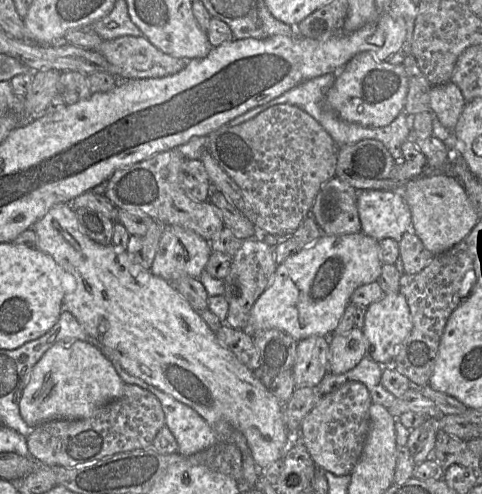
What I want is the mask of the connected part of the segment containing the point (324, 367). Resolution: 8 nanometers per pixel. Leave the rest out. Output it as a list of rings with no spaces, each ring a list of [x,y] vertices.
[[[310,336],[299,340],[292,373],[296,388],[315,387],[328,372],[328,337]]]

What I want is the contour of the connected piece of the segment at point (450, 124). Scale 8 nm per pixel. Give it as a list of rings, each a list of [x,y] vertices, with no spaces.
[[[452,81],[430,90],[430,111],[453,133],[454,127],[463,111],[466,101],[459,87]]]

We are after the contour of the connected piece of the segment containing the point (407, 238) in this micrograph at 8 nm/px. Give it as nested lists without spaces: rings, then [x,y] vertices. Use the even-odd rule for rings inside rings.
[[[413,229],[406,231],[399,242],[404,273],[416,274],[423,270],[435,257],[426,249]]]

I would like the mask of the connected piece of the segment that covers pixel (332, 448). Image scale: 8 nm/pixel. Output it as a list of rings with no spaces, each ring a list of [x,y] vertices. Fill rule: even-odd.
[[[348,381],[325,394],[306,415],[301,424],[301,436],[318,470],[338,476],[348,475],[356,465],[367,437],[371,393],[359,381]]]

